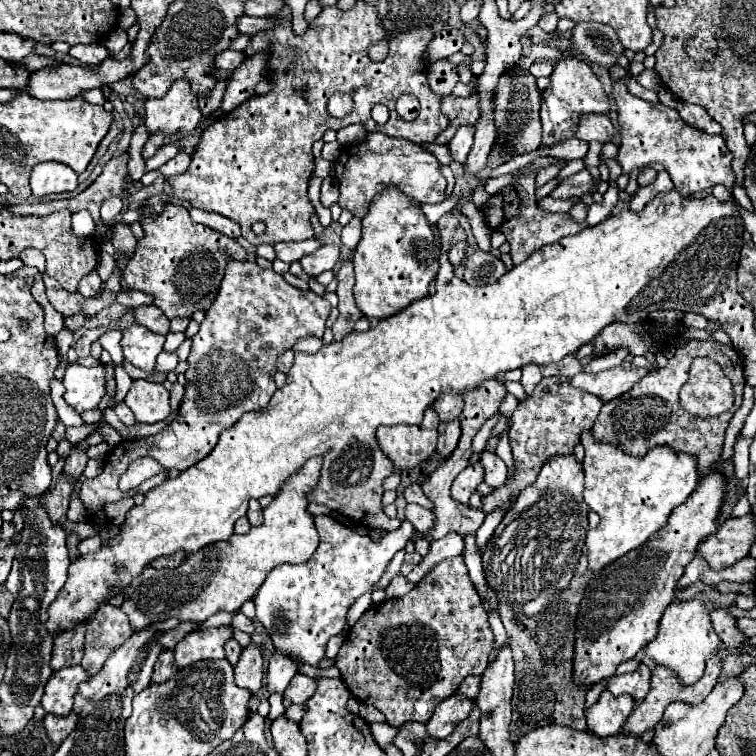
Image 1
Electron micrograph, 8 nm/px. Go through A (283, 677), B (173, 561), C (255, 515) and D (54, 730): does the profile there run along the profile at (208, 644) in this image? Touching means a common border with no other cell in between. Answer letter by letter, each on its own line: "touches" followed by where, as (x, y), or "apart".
A: apart
B: apart
C: apart
D: apart

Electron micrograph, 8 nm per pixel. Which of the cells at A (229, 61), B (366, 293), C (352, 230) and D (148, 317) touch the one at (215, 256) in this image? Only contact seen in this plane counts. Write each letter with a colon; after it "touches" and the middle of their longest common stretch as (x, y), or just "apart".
A: apart
B: apart
C: apart
D: touches (161, 310)

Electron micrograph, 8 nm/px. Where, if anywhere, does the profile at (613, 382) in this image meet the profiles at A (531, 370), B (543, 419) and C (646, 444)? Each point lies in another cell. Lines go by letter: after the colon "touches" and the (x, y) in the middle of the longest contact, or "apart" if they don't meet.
A: apart
B: touches (585, 391)
C: touches (629, 390)

